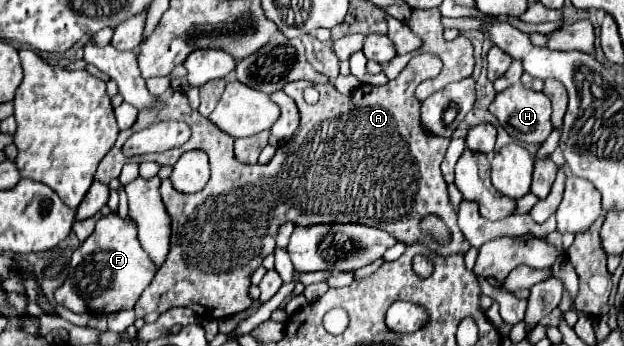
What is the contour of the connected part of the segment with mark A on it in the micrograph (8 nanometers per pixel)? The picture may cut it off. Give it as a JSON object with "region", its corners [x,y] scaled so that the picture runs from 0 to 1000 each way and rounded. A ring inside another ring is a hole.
{"region":[[[670,153],[635,228],[612,251],[580,246],[564,275],[548,275],[532,246],[513,246],[513,292],[506,303],[494,303],[484,280],[487,251],[497,246],[494,234],[462,240],[455,263],[481,315],[481,367],[462,413],[446,425],[442,448],[426,477],[381,471],[375,451],[377,402],[353,379],[333,338],[308,321],[298,275],[279,257],[256,275],[250,309],[224,321],[218,355],[208,373],[192,379],[186,419],[160,465],[151,517],[173,529],[189,512],[196,477],[208,465],[279,477],[288,448],[304,431],[333,442],[340,506],[330,540],[308,564],[282,552],[272,517],[260,520],[256,564],[276,633],[272,725],[244,824],[221,864],[215,887],[218,916],[231,916],[244,899],[263,905],[272,887],[330,893],[311,899],[324,922],[356,922],[391,899],[404,876],[397,858],[401,801],[420,766],[420,749],[429,731],[439,731],[446,656],[458,639],[468,639],[471,650],[574,639],[622,668],[647,708],[673,702],[699,725],[699,702],[679,691],[670,662],[676,621],[699,616],[724,668],[724,702],[705,714],[705,725],[715,725],[715,737],[744,737],[753,720],[753,702],[734,662],[731,610],[721,592],[715,523],[705,494],[721,402],[692,390],[679,373],[673,344],[676,298],[663,275],[667,251],[676,234],[699,223],[705,199],[708,182],[699,159]],[[276,344],[295,350],[308,373],[308,390],[295,419],[208,460],[196,448],[192,425],[212,379],[228,379],[247,355]]]}

